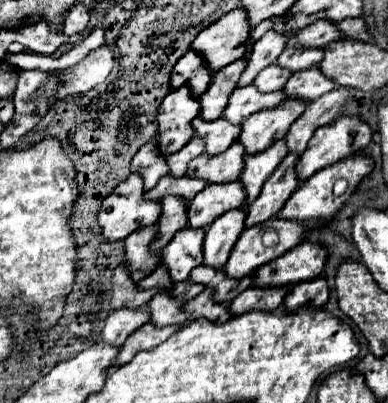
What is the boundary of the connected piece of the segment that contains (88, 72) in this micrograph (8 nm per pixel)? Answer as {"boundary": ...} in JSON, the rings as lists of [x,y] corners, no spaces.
{"boundary":[[[105,44],[105,46],[91,51],[74,67],[63,71],[54,71],[61,80],[61,82],[59,82],[59,88],[61,88],[61,90],[57,92],[57,98],[65,98],[65,96],[69,96],[69,94],[85,94],[85,92],[89,92],[91,88],[95,88],[97,84],[101,84],[101,82],[107,80],[109,72],[113,70],[113,64],[115,64],[113,52],[111,52],[111,48]]]}

